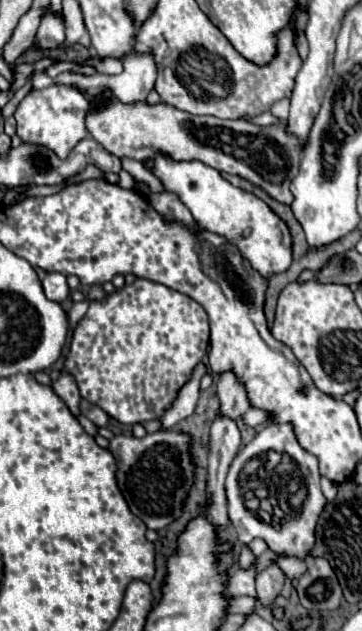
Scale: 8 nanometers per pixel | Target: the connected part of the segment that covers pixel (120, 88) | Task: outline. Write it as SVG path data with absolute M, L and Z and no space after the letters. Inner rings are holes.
M129 51L127 55L123 55L121 63L123 63L121 75L84 76L69 72L59 75L55 80L57 83L79 86L79 89L87 90L89 93L97 93L102 87L107 87L123 103L145 101L157 79L153 55L151 53L139 55L135 51ZM65 74L68 74L68 82Z

